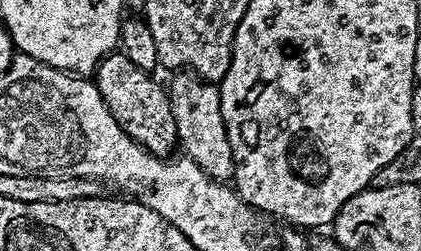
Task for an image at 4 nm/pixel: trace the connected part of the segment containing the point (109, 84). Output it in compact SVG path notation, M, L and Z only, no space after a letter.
M122 52L108 54L93 71L95 87L101 92L109 112L113 112L113 120L117 120L125 133L150 154L165 158L174 155L179 146L177 120L173 120L171 96L164 83L162 86L151 77L148 71L137 68L137 64L133 64L133 60L129 60Z

